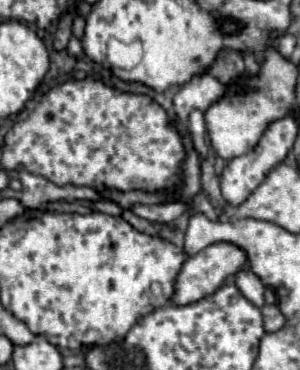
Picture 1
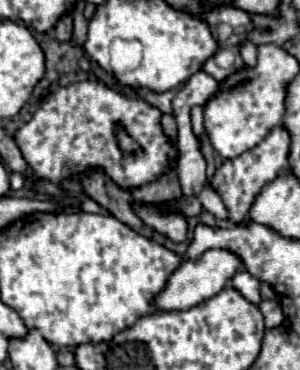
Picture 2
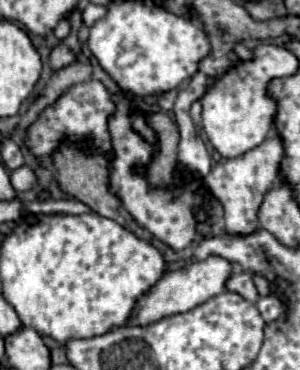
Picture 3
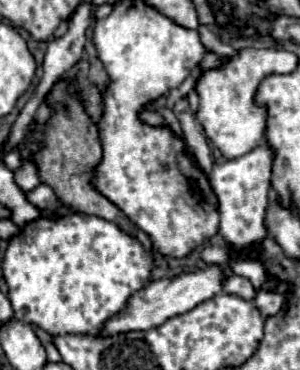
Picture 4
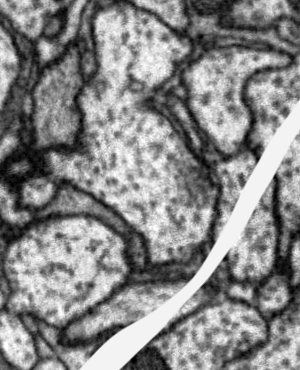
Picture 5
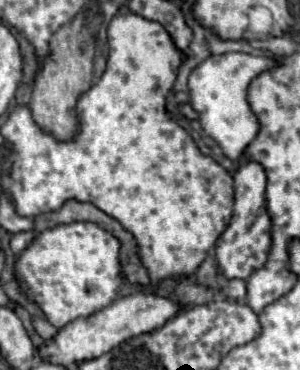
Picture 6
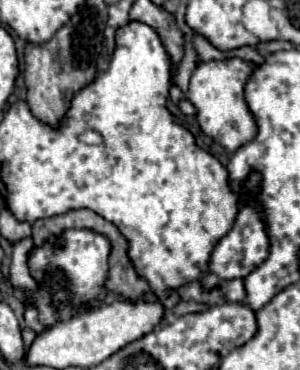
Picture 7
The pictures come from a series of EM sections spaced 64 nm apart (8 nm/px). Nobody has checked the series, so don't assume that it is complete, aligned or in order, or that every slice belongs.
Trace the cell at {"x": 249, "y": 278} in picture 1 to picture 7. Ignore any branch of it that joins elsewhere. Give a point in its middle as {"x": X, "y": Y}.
{"x": 234, "y": 290}

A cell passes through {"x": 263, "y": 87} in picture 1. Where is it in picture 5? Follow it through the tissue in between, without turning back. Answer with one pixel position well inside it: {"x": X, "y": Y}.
{"x": 216, "y": 83}

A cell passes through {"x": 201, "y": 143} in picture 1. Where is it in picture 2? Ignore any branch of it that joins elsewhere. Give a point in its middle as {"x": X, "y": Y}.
{"x": 197, "y": 117}

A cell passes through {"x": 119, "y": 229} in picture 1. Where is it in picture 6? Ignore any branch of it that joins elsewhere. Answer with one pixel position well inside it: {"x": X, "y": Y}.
{"x": 73, "y": 270}

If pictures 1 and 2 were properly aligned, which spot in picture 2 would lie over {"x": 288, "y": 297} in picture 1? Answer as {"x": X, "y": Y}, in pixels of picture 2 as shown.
{"x": 288, "y": 297}

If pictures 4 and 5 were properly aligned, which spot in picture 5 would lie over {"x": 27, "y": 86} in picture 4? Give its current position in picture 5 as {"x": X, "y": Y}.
{"x": 22, "y": 82}

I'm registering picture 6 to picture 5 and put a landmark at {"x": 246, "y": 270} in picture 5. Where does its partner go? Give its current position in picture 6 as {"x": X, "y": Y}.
{"x": 240, "y": 266}

